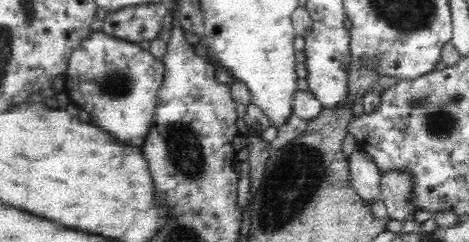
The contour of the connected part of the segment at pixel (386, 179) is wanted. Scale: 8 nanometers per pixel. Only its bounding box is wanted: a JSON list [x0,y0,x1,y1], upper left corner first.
[380,168,418,221]

